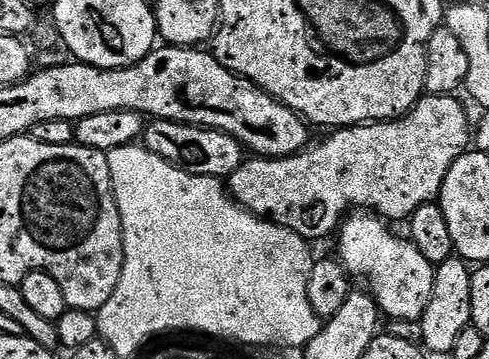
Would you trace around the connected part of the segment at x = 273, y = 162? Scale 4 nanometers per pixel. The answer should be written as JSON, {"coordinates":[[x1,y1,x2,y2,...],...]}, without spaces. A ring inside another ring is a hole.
{"coordinates":[[425,94,406,116,352,128,338,128,326,135,329,136,326,140,318,144,316,141,296,156,247,158,239,170,235,170,235,174,227,177,227,187,233,199,254,216,272,220,282,228,292,228,295,234,304,236,310,242,321,240,332,232,334,235,350,210,375,210,376,215,386,221,408,221,419,206,434,203,440,197,447,170,451,170,454,162,470,147,471,123,464,103,457,99,456,95]]}

